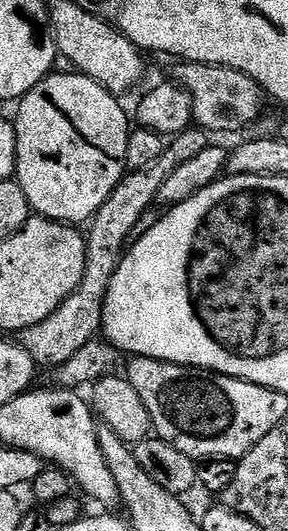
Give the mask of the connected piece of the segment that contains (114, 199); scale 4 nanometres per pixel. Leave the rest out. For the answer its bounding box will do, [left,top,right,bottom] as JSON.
[19,126,210,369]

